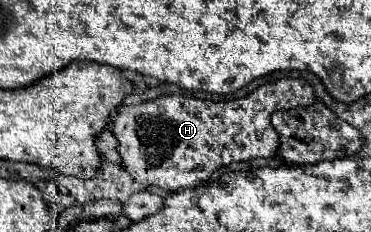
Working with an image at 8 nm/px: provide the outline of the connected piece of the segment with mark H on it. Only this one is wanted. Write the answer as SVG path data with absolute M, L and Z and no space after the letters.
M301 79L267 83L247 97L227 101L163 95L139 105L123 105L113 119L113 135L119 141L123 167L135 181L177 191L205 183L217 169L235 161L273 157L279 149L279 135L269 123L271 111L307 107L313 101L313 89Z

